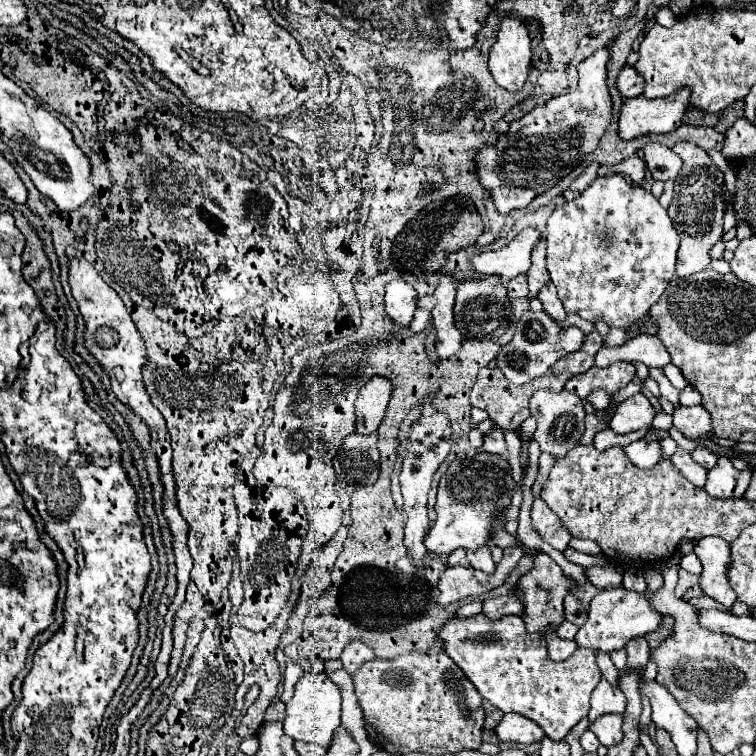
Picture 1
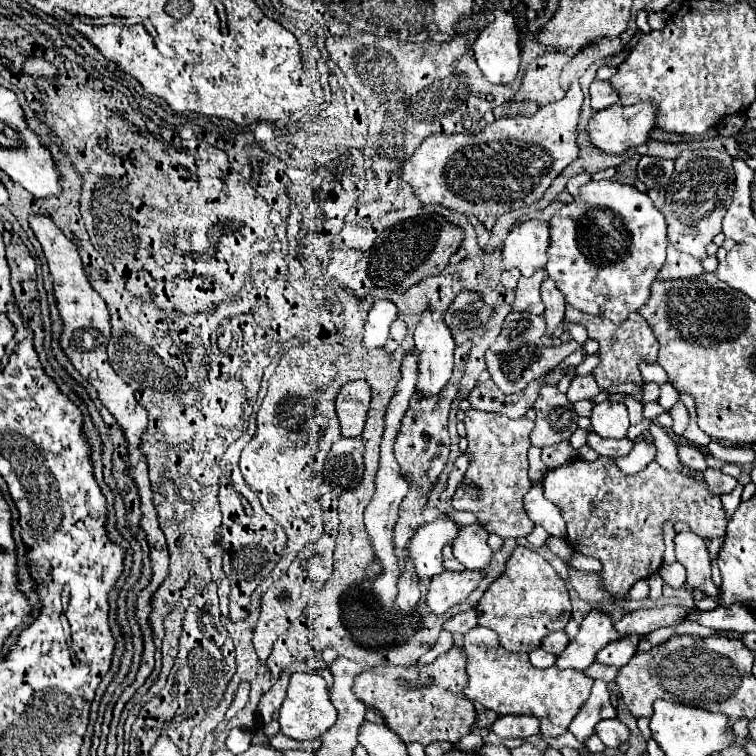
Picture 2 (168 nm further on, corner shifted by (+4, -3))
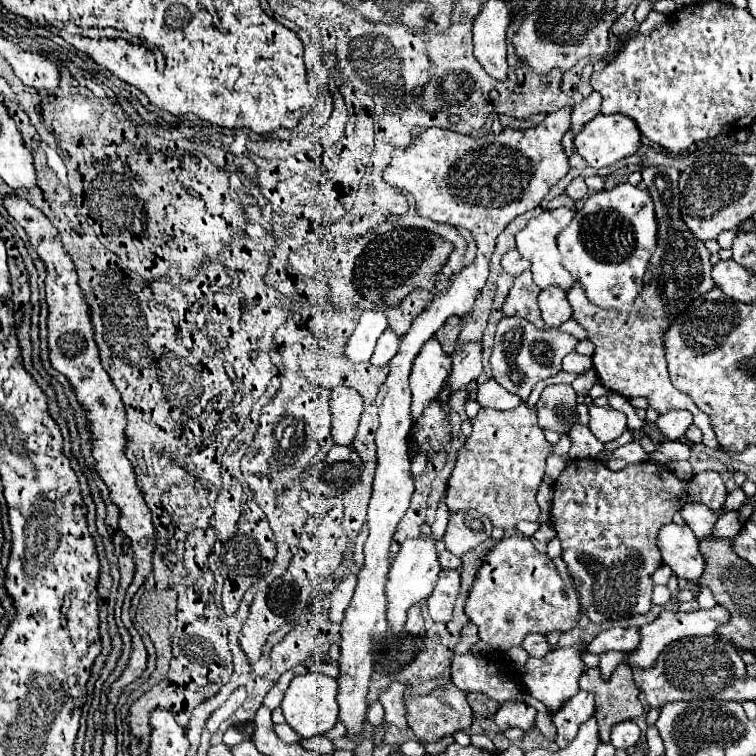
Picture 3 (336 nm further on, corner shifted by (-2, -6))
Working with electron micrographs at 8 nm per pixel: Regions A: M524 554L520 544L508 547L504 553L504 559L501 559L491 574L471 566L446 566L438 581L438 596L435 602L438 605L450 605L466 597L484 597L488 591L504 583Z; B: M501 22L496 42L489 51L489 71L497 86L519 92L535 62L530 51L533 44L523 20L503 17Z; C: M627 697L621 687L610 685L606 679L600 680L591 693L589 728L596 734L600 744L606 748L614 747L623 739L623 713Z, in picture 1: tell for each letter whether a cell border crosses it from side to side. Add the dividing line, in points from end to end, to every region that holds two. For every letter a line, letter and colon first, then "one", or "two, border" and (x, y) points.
A: one
B: one
C: two, border (622, 715), (607, 713), (599, 716), (591, 723)

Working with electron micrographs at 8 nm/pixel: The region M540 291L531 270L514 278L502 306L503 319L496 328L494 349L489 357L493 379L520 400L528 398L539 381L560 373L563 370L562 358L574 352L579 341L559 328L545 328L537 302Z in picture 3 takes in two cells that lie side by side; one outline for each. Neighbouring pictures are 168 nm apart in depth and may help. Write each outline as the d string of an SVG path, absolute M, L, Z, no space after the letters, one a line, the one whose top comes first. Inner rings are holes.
M531 270L518 274L504 300L503 317L521 317L535 328L545 329L537 302L540 291L540 287L534 283Z
M503 317L496 328L494 341L489 357L493 379L506 391L525 400L539 381L563 370L562 358L575 351L579 340L559 328L538 329L521 317Z

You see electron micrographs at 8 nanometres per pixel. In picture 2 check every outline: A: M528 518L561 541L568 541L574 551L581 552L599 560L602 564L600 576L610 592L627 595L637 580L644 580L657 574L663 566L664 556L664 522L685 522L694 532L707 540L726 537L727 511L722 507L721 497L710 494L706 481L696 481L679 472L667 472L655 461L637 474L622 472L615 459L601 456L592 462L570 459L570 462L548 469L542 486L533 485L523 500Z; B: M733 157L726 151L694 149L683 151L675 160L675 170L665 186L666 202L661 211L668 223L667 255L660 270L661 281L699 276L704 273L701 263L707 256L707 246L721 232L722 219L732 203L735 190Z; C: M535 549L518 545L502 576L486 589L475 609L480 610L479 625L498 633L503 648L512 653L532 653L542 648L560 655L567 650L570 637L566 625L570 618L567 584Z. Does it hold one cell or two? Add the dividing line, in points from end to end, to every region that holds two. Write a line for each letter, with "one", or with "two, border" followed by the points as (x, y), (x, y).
A: two, border (542, 486), (543, 495), (559, 510), (561, 518), (565, 522), (565, 540)
B: two, border (668, 243), (676, 249), (689, 253), (700, 261)
C: two, border (564, 629), (560, 628), (550, 633), (540, 643), (541, 647)

